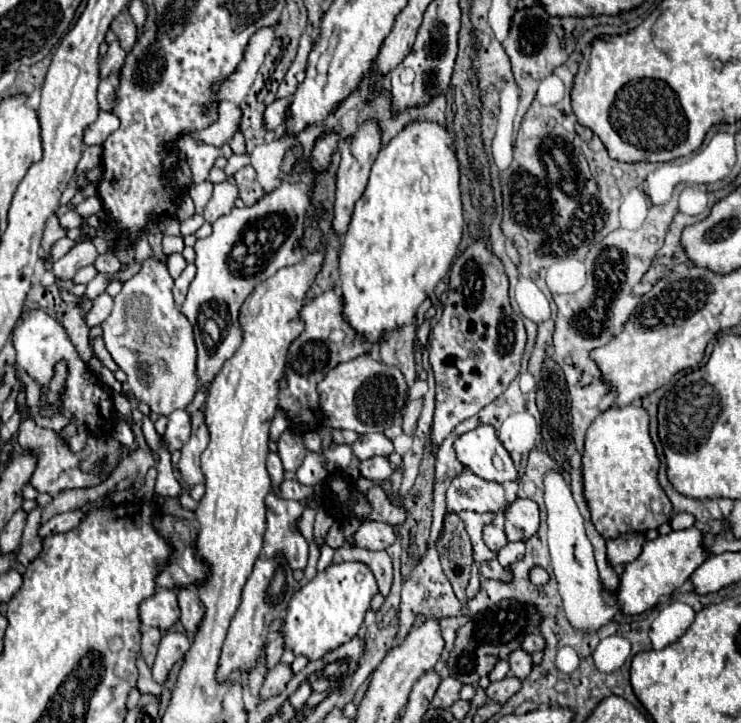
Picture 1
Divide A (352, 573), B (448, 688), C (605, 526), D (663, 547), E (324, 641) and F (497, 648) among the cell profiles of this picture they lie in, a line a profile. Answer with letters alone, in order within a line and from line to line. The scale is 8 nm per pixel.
A E
B
C
D
F

